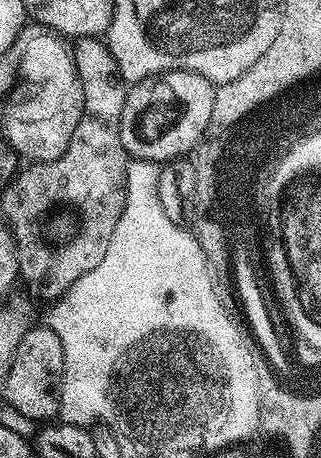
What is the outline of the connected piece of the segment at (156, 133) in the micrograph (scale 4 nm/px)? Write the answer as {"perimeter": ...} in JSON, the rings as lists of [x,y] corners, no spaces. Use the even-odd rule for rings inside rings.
{"perimeter":[[[166,71],[135,84],[126,97],[120,132],[122,145],[133,160],[149,159],[155,165],[179,160],[195,152],[208,122],[213,122],[217,92],[205,75],[193,71]]]}

